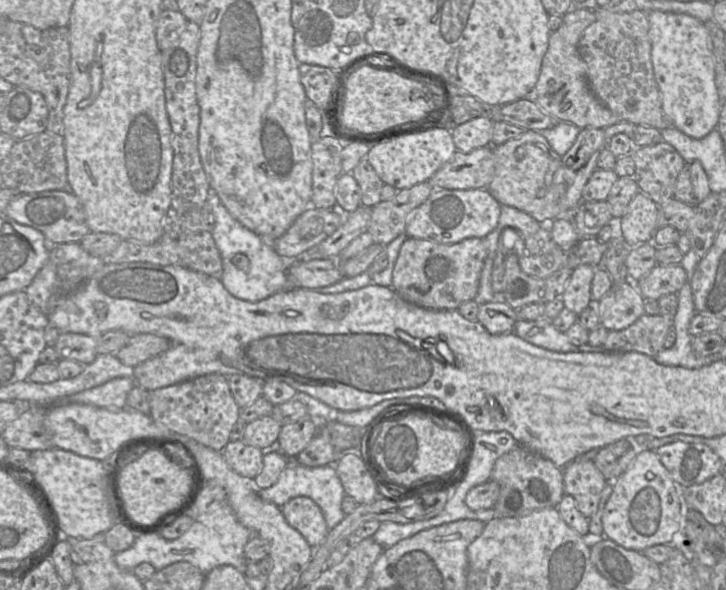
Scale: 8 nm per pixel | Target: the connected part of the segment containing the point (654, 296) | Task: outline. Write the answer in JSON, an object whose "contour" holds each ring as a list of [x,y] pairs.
{"contour":[[[680,264],[657,265],[636,286],[645,300],[658,300],[664,295],[678,293],[685,282],[686,272]]]}

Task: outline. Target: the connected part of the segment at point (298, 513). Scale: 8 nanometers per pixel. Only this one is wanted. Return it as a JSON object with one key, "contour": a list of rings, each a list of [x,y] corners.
{"contour":[[[298,496],[281,507],[287,522],[298,530],[311,547],[319,546],[329,529],[321,508],[309,497]]]}

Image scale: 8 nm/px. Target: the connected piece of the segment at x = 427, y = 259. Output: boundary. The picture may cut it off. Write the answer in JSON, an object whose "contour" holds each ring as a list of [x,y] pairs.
{"contour":[[[407,238],[393,270],[392,288],[406,301],[430,310],[456,310],[478,293],[480,275],[487,256],[483,238],[467,238],[455,244],[439,244]]]}

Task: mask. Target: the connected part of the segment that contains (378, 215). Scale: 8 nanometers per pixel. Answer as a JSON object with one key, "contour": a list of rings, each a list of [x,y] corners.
{"contour":[[[426,181],[399,190],[392,199],[373,206],[368,233],[374,243],[387,245],[405,233],[410,216],[434,191],[435,189]]]}

